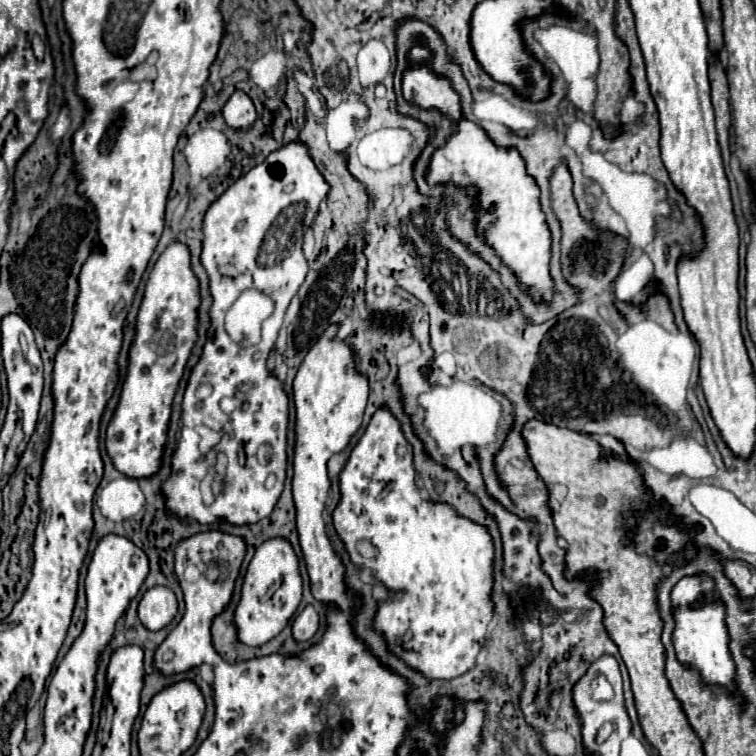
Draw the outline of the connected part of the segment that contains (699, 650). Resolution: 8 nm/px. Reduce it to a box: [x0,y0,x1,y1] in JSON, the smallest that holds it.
[671,575,735,691]

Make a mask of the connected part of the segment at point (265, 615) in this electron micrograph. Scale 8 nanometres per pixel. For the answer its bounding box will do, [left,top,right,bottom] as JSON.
[235,537,303,645]

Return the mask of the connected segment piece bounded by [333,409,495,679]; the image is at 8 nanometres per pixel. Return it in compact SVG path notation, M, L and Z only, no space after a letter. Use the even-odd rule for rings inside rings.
M377 409L340 474L341 501L333 513L333 521L351 559L359 567L375 569L377 581L395 591L391 601L381 601L375 617L375 629L385 635L389 649L395 655L401 655L407 665L431 679L453 679L475 665L487 635L487 627L493 619L491 593L495 549L487 527L461 517L449 503L421 497L415 477L413 451L403 435L401 423L397 423L389 409ZM399 443L407 445L407 455L403 459L395 455L395 447ZM361 539L373 543L377 549L375 557L363 557L359 551L355 551Z

